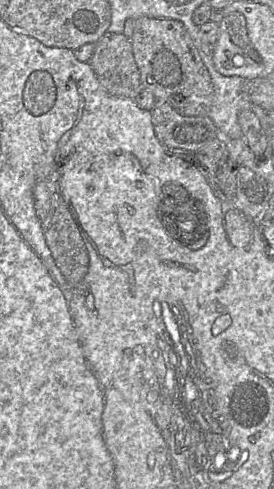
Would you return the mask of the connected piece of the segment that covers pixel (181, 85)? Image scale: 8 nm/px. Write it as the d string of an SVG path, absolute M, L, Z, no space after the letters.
M136 18L130 42L134 60L140 73L141 88L151 92L155 101L165 101L181 115L208 116L214 101L214 85L197 48L181 22L173 19Z

